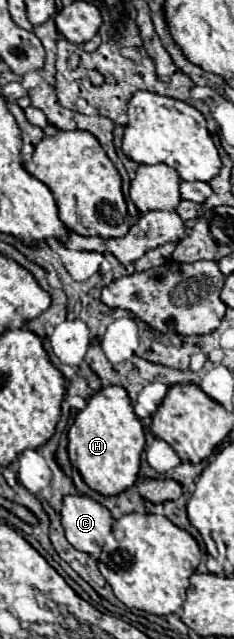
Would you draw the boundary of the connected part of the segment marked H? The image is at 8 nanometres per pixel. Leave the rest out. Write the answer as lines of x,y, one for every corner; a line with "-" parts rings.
119,385
103,387
87,399
87,407
77,413
69,429
69,459
79,469
83,481
101,495
117,495
137,481
143,447
143,425
133,413
127,391

